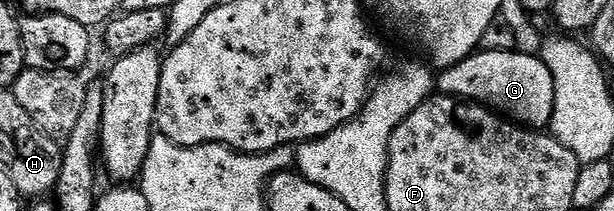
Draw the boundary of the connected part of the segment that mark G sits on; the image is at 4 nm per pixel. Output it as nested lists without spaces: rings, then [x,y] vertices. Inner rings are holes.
[[[514,49],[478,50],[459,61],[459,65],[444,68],[436,76],[435,87],[440,94],[451,95],[466,103],[479,103],[530,131],[544,132],[553,120],[555,81],[551,69],[547,69],[545,62],[536,55],[524,55]]]

